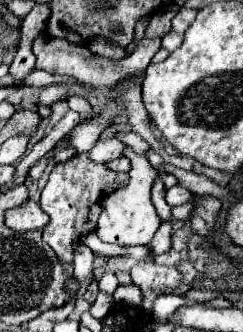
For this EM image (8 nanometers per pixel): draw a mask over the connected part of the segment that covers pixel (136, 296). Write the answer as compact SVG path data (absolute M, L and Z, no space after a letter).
M122 285L114 291L114 299L118 303L126 303L126 305L140 305L140 291L134 287L134 285Z

